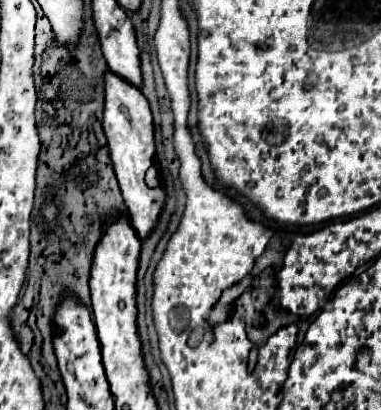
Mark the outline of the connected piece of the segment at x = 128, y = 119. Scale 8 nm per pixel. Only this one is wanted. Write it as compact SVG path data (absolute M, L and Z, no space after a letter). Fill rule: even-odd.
M110 71L106 73L104 133L108 137L110 157L112 157L114 171L116 171L120 189L122 189L128 219L130 219L136 235L140 237L140 241L144 241L150 235L150 231L156 227L158 217L166 203L166 193L162 189L150 189L144 183L144 175L154 165L154 153L156 153L154 121L152 121L152 111L150 111L148 99L142 95L142 91Z

